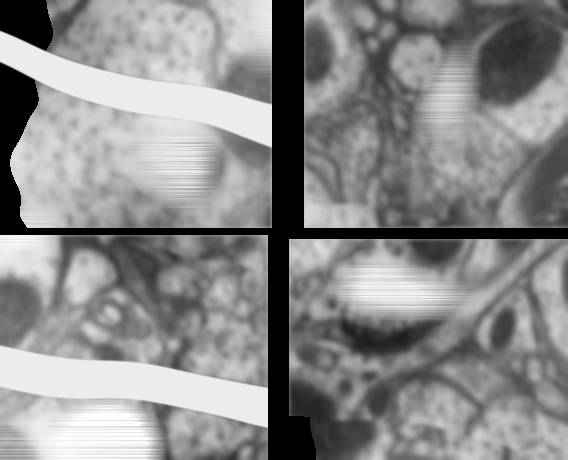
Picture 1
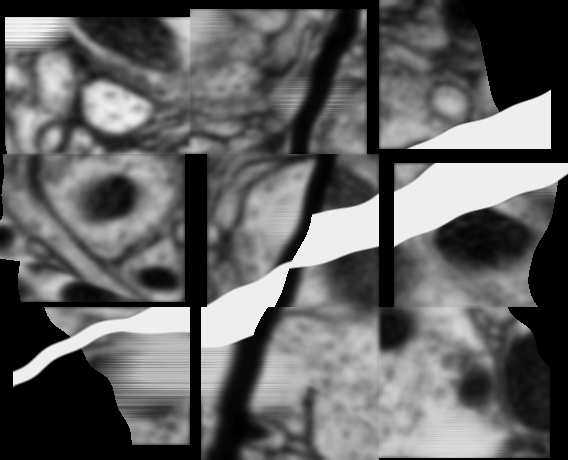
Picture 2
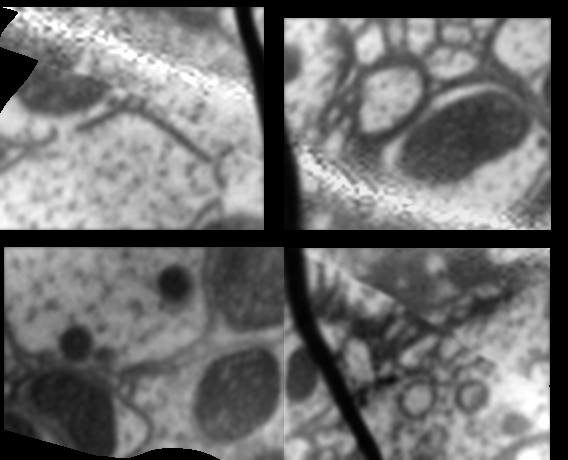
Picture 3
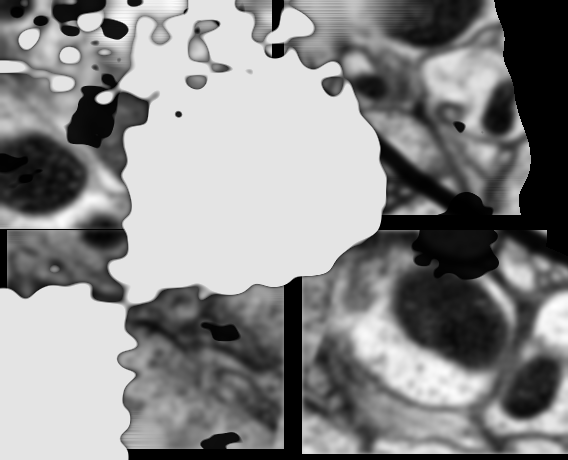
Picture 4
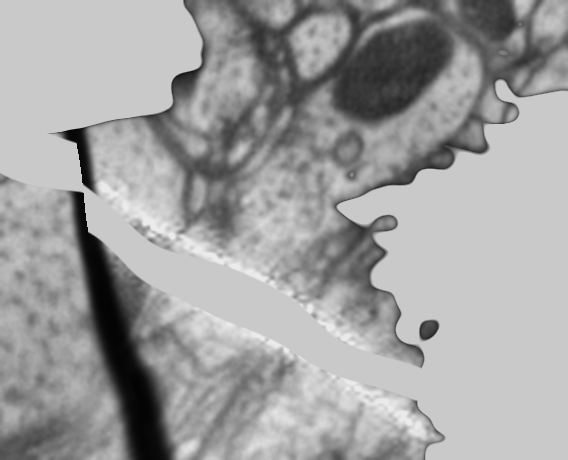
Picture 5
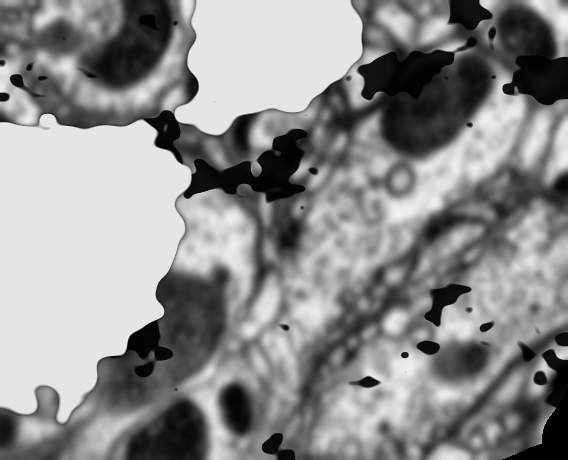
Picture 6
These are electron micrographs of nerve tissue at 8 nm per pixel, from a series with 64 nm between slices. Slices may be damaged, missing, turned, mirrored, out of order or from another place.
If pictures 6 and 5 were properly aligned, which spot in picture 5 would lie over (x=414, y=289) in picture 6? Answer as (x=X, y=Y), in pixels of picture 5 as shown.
(x=359, y=262)

